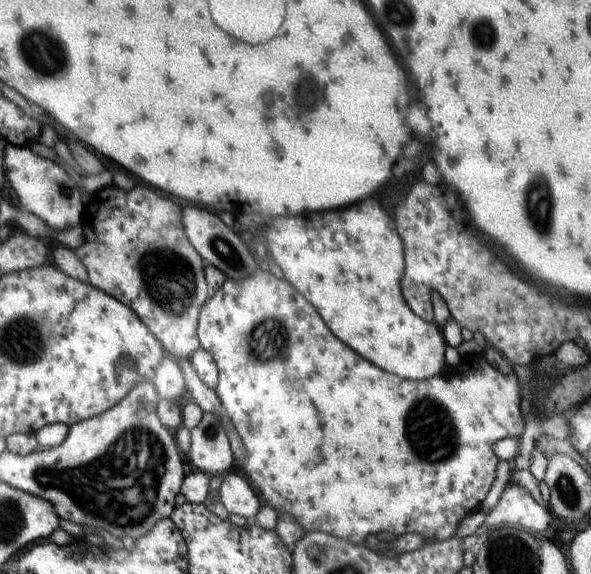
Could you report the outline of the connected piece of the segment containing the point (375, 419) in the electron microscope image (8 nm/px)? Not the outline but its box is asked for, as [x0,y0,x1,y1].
[197,268,524,544]

